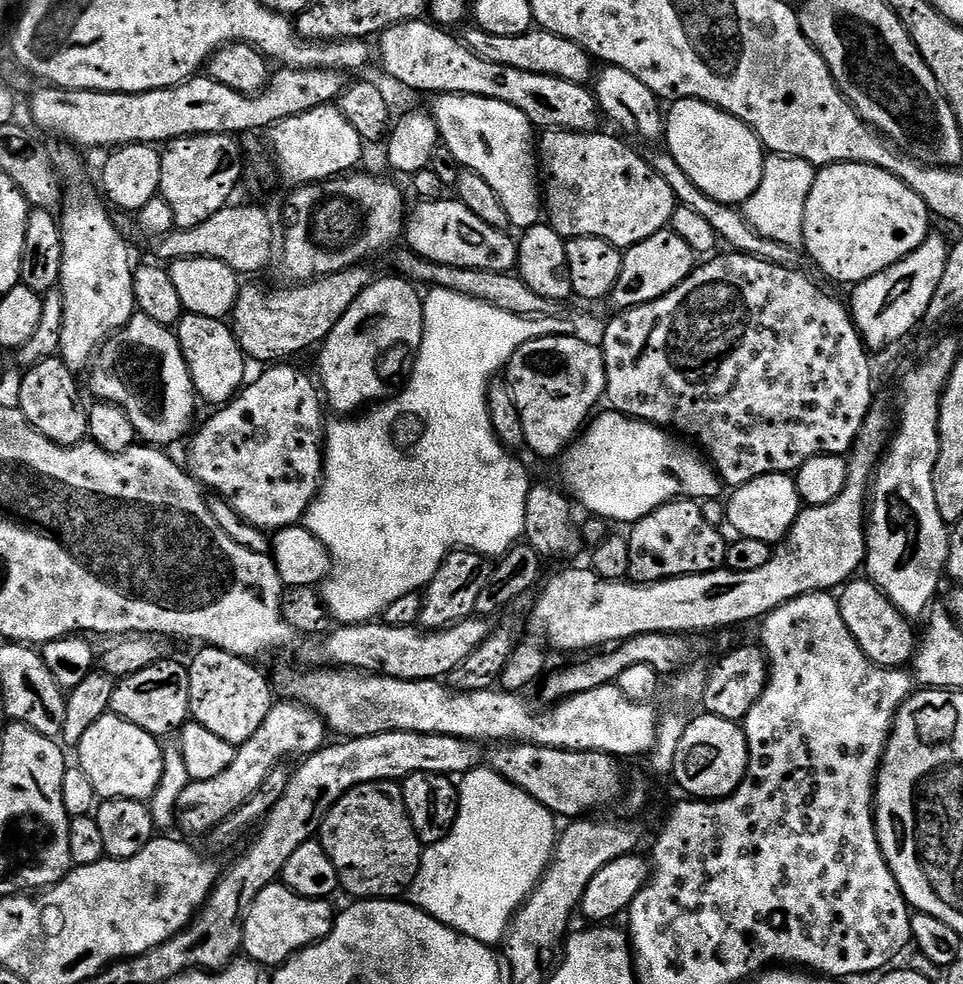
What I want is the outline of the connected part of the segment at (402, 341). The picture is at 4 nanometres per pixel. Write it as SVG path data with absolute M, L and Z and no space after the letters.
M392 274L389 280L373 279L372 285L358 294L354 306L346 310L338 326L334 326L324 343L319 345L318 384L331 411L333 408L336 414L359 413L377 402L389 399L394 390L399 389L412 375L412 367L416 365L424 337L424 302L421 293L416 292L419 292L417 285L396 274Z

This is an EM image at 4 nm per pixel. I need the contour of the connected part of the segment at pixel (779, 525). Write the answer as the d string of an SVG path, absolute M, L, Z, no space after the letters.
M771 472L739 485L728 500L728 524L737 537L758 538L758 542L777 545L791 532L798 518L802 501L796 481L791 475Z

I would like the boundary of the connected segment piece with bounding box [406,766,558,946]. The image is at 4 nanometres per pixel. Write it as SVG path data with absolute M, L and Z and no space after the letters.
M488 766L465 772L458 787L460 809L454 826L442 842L427 845L423 849L420 869L406 896L415 908L438 918L438 922L478 942L496 946L508 933L512 916L535 890L537 882L548 868L548 863L552 861L552 852L558 839L558 820L549 808L542 806L542 802L530 798L530 794L526 794L521 788L515 788Z

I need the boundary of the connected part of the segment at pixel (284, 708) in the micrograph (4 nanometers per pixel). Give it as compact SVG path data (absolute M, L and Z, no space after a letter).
M295 702L273 703L270 714L266 714L266 722L245 744L239 745L234 763L230 770L225 770L223 774L218 774L218 778L210 778L210 782L189 782L178 794L176 811L174 813L174 824L177 824L184 832L189 832L192 836L203 837L205 834L214 831L218 825L238 806L242 806L266 782L270 770L281 767L285 763L287 756L295 758L313 756L316 751L324 747L326 743L326 725L321 716L305 708L302 704Z

